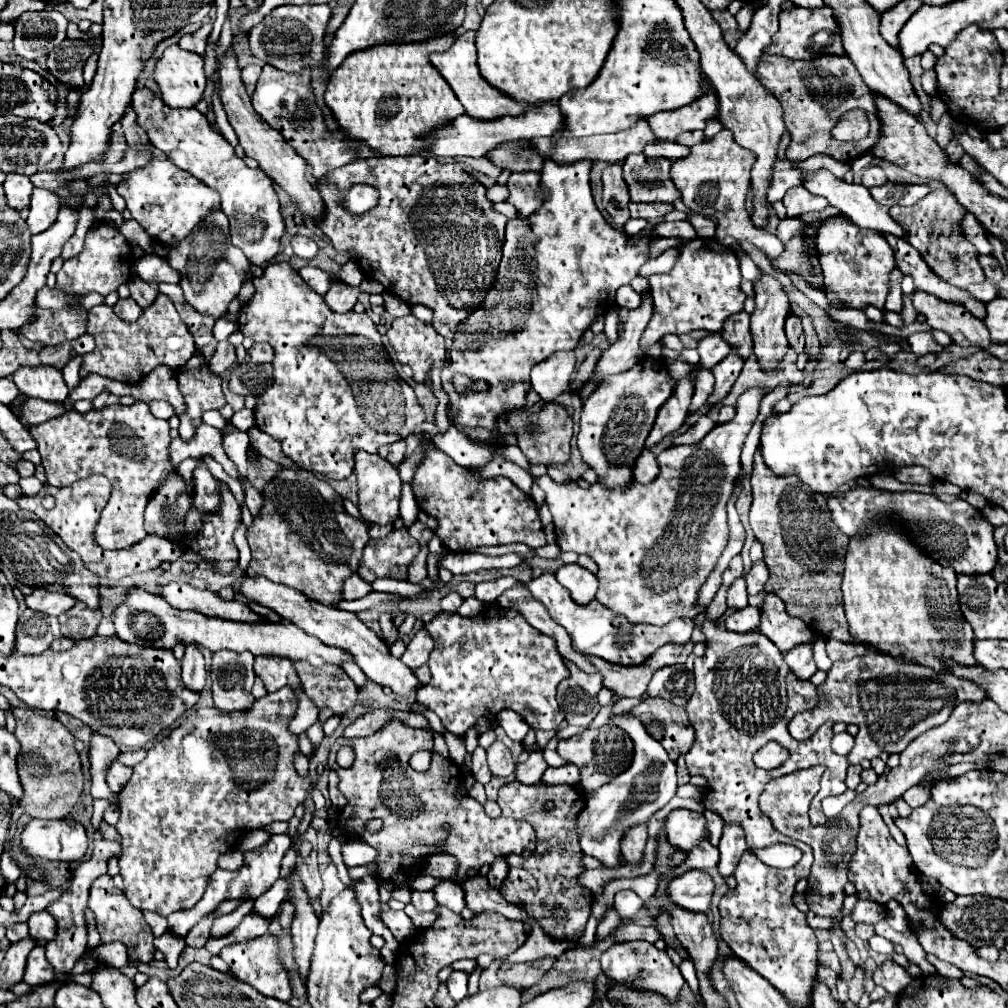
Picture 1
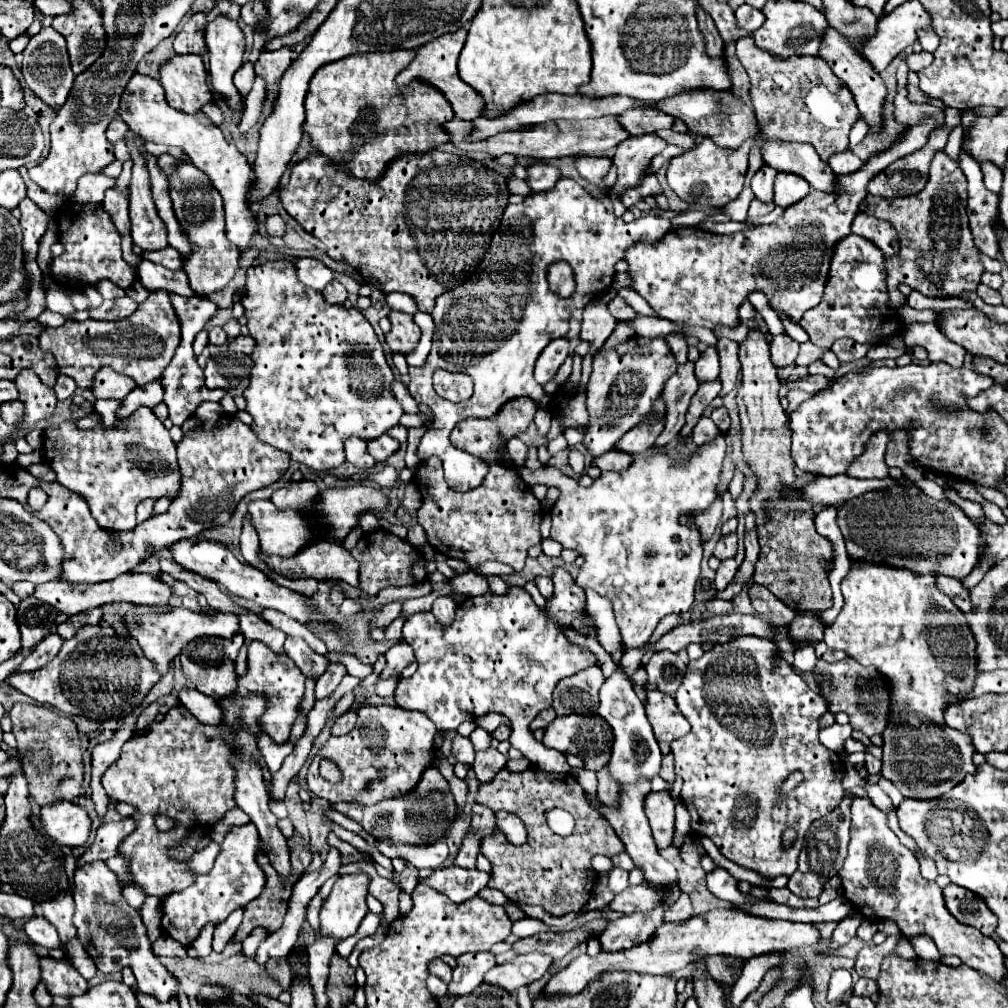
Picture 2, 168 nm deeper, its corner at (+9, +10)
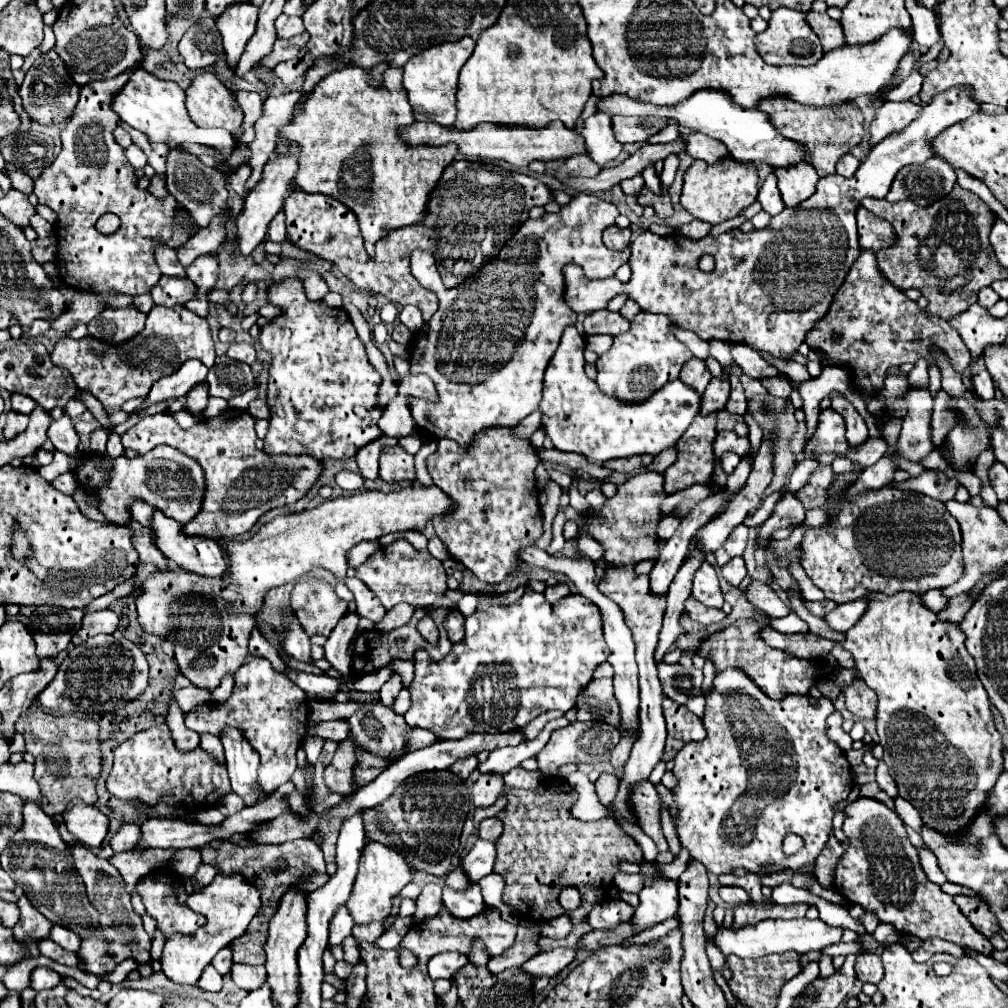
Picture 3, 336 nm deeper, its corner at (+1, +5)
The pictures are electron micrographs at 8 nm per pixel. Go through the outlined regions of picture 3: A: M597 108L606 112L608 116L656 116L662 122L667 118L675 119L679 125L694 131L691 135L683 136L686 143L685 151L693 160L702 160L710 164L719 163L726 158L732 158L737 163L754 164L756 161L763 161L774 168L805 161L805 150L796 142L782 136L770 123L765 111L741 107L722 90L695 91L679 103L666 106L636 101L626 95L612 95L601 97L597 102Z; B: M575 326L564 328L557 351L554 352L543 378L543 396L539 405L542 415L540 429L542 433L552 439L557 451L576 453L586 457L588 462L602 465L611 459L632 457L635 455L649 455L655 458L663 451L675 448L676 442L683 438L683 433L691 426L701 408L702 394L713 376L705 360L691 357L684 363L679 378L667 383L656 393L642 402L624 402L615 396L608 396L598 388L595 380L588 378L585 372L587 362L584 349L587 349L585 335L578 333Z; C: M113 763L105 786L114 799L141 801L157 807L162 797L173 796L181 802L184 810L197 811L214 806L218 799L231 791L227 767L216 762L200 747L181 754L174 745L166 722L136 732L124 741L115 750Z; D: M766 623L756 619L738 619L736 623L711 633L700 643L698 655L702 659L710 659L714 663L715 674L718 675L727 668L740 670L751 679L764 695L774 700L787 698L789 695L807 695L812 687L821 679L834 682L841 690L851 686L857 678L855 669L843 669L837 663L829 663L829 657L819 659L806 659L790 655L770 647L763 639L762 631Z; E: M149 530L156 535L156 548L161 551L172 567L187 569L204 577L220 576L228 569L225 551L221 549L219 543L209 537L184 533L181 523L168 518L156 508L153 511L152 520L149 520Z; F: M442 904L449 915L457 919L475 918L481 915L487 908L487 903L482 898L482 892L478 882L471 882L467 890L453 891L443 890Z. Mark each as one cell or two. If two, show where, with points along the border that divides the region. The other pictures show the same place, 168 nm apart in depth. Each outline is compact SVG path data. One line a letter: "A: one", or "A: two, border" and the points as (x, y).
A: two, border (694, 132), (698, 131), (718, 139), (727, 148), (731, 157)
B: two, border (679, 377), (683, 382), (701, 394)
C: one
D: one
E: one
F: one

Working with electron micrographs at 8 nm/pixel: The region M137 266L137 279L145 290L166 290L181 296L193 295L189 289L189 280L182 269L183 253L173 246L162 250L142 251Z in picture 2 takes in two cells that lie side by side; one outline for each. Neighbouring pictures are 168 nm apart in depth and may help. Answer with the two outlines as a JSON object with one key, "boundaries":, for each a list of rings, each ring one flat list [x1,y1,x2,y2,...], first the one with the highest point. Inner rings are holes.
{"boundaries":[[[166,246,162,250,142,251,141,255,141,260,161,264,169,270,178,271,182,269,183,253,173,248,173,246]],[[141,260,137,266,137,279,139,279,145,290,166,290,181,296,193,295,189,289,189,280,185,277,183,270,169,270,161,264]]]}

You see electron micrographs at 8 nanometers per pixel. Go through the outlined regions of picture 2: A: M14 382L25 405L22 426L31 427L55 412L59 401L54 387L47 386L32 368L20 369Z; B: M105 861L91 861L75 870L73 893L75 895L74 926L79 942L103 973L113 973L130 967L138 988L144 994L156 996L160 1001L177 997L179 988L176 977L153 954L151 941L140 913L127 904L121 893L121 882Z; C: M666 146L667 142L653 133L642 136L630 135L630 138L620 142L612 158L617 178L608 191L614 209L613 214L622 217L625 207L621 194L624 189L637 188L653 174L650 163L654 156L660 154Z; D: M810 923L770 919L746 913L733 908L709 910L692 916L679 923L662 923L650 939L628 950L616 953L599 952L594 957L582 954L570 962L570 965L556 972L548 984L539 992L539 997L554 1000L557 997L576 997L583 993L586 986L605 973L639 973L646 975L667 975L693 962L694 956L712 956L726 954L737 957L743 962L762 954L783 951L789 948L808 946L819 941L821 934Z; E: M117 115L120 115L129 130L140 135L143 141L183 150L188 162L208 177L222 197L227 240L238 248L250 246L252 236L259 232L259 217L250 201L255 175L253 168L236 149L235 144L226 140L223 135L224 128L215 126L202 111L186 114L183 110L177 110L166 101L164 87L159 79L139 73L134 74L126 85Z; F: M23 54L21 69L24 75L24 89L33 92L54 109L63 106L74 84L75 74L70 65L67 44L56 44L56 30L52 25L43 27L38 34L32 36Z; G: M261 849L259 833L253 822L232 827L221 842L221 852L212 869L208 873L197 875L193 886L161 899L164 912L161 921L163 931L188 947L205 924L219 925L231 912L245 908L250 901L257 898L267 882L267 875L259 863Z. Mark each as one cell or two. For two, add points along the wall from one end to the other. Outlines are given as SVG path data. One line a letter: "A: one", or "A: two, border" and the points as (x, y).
A: one
B: one
C: one
D: one
E: one
F: one
G: one

